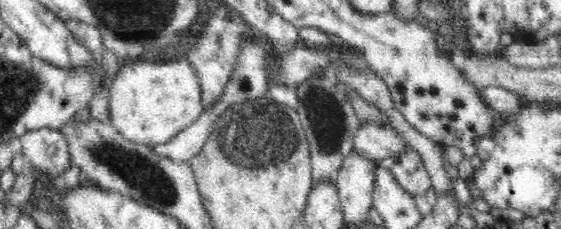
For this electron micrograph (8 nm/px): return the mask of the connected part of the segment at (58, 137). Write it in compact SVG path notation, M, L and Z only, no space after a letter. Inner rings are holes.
M44 127L31 130L19 139L23 154L30 159L36 172L56 178L69 166L68 139L58 129Z

